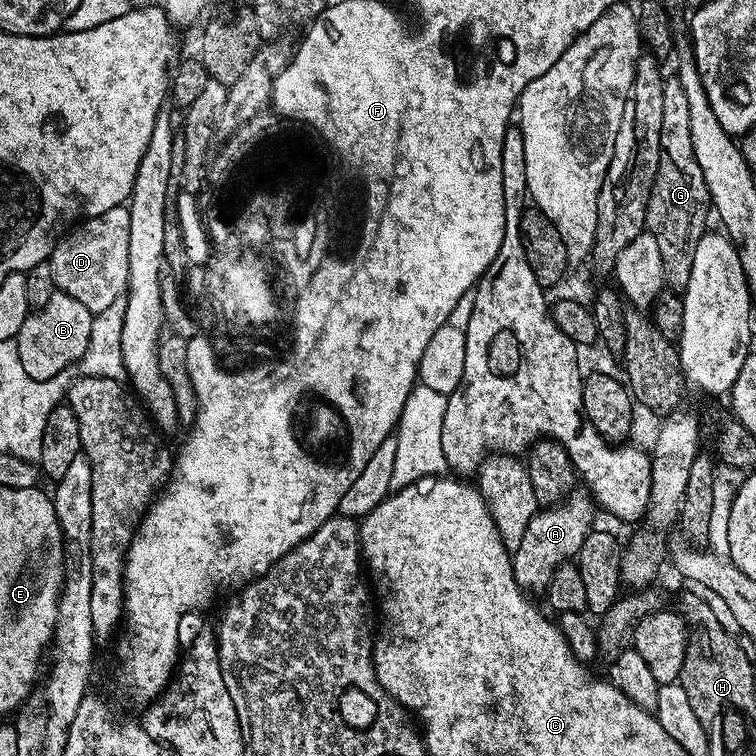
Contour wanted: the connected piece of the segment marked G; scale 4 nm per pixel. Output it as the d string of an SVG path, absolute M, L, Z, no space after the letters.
M668 78L662 86L660 161L646 210L646 228L654 242L658 242L662 270L668 268L664 282L666 285L672 280L667 286L669 289L673 284L687 286L684 280L690 279L695 246L709 227L708 212L710 216L706 178L702 178L702 166L698 166L698 158L694 158L694 138L690 138L690 101L686 99L686 90L682 90L679 78Z

